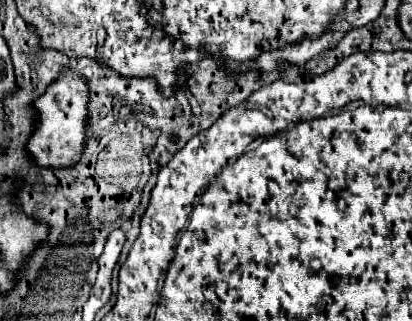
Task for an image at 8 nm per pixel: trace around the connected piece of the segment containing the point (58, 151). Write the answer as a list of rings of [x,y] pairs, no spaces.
[[[65,71],[53,85],[47,87],[45,95],[41,95],[35,101],[39,123],[33,137],[27,143],[27,151],[39,165],[59,167],[59,165],[73,165],[79,161],[81,149],[85,145],[87,99],[89,99],[89,89],[83,75]]]

